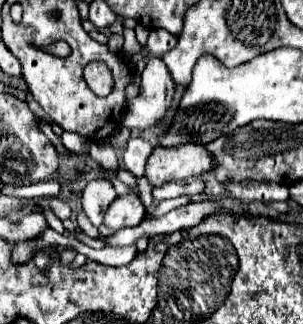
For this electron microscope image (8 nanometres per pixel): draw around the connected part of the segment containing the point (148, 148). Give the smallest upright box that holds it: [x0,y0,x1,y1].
[122,137,152,179]

